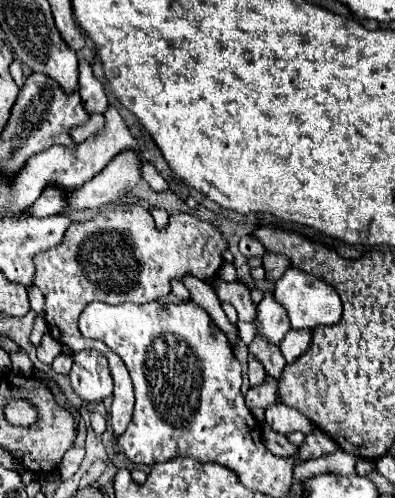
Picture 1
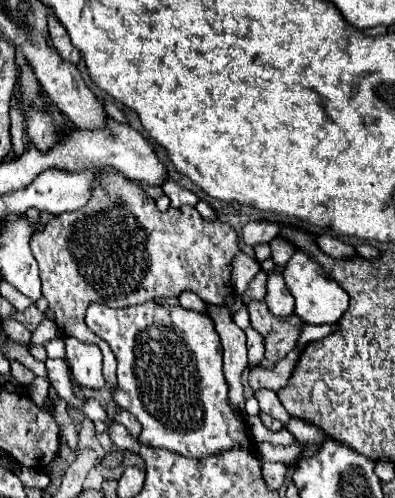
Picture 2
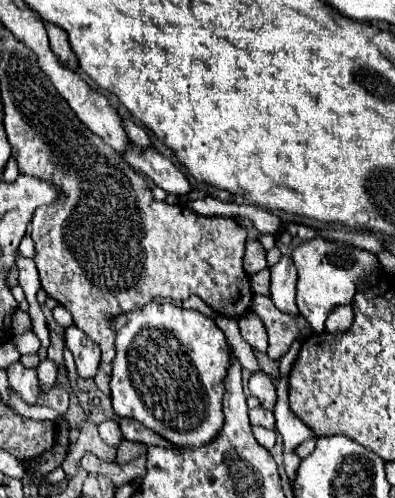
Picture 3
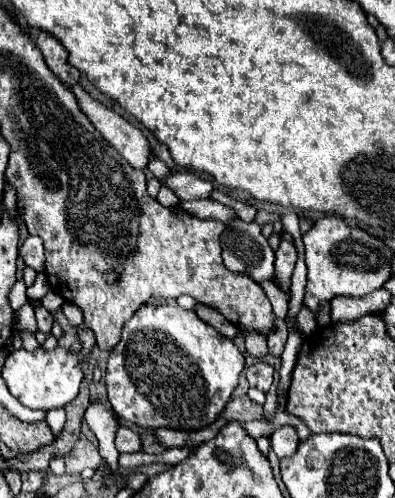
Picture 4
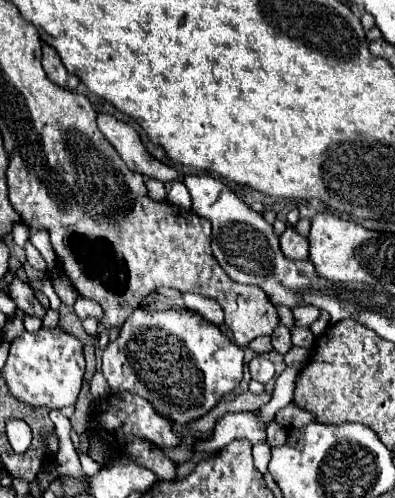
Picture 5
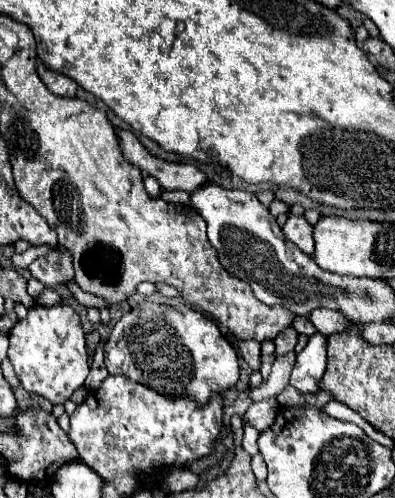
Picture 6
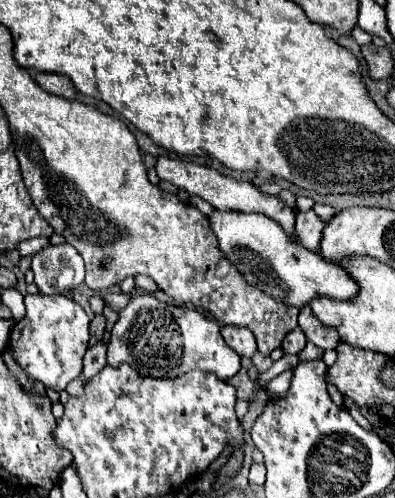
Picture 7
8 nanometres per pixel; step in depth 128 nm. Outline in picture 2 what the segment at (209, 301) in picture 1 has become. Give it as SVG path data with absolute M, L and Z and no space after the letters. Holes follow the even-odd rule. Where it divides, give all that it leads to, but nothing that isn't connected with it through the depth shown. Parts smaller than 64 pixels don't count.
M208 306L208 314L214 320L224 346L224 378L228 384L228 404L232 406L238 420L246 420L244 396L242 396L244 388L240 382L240 374L248 366L244 332L234 324L228 308Z

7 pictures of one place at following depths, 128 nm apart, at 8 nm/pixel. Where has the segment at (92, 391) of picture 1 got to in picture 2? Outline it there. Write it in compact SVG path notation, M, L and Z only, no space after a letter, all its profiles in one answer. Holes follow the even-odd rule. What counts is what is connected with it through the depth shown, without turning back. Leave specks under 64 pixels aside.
M62 336L66 344L66 358L72 366L74 380L84 388L100 390L106 382L102 376L102 352L96 344L74 340L74 336Z

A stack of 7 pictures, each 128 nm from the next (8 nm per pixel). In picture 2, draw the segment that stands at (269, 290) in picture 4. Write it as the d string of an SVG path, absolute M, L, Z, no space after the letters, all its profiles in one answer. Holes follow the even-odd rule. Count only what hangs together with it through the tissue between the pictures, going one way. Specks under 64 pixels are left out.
M260 270L260 272L252 278L252 282L248 284L246 292L242 294L242 302L244 302L244 304L250 304L252 300L262 300L262 298L266 296L266 280L268 280L268 272Z

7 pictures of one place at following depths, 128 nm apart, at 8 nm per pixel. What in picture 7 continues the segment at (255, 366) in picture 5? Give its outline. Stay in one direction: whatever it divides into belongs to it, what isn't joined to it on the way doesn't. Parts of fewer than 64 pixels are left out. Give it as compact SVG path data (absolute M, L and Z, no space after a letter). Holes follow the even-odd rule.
M224 326L220 330L228 346L232 346L240 356L252 356L256 352L256 340L248 328L242 326Z

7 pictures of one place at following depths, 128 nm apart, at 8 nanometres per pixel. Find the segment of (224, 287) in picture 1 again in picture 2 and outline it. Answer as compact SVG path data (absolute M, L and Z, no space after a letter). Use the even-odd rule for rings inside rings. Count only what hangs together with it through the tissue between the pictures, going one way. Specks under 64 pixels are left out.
M254 300L248 308L250 308L252 328L256 328L264 336L266 358L272 364L276 364L296 346L300 332L304 328L304 322L296 314L290 314L286 320L276 318L268 310L264 300Z

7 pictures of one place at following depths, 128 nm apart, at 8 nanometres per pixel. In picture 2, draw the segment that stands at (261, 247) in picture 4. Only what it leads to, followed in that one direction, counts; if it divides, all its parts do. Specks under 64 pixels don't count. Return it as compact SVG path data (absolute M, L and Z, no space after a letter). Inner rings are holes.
M246 254L236 256L236 264L234 264L234 288L238 294L244 292L244 288L250 284L250 280L254 278L254 274L260 272L260 262L256 258L250 258Z

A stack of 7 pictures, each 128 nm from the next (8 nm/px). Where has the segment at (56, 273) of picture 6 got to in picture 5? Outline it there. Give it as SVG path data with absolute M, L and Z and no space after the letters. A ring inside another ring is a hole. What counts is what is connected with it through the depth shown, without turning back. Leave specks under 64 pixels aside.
M30 242L26 244L26 260L28 260L28 264L30 264L34 270L46 274L46 262L44 262L44 258L40 256L40 252L36 252L36 248L32 248Z

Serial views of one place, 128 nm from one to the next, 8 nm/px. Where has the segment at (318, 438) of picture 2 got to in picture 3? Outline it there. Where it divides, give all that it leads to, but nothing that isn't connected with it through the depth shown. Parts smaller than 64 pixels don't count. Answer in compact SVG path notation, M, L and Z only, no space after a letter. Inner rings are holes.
M280 378L280 384L276 384L276 408L274 408L274 416L276 416L276 428L282 436L282 450L284 450L284 468L286 474L292 482L292 476L296 474L296 468L300 464L300 458L296 456L296 448L308 440L308 438L317 439L314 432L310 432L310 428L292 414L290 406L288 406L288 378Z

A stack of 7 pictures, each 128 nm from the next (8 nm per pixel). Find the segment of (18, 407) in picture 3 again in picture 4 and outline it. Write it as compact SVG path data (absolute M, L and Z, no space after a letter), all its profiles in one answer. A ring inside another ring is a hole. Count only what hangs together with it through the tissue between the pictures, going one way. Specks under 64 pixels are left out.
M60 408L60 410L50 410L50 412L48 412L48 422L50 422L52 434L54 434L54 430L56 430L56 432L62 430L62 428L64 428L64 422L66 422L66 412L64 412L64 408Z

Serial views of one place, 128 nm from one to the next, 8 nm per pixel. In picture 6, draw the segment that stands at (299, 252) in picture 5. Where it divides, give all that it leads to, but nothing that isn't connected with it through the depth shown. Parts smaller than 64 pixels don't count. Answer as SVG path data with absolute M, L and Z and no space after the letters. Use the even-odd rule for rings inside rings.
M288 216L288 222L284 224L284 234L288 240L292 240L304 254L314 254L314 238L312 230L314 226L306 222L304 216Z

